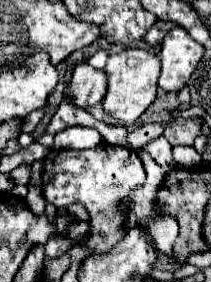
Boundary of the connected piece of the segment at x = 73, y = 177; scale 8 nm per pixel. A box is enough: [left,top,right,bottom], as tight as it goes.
[43,142,145,254]

